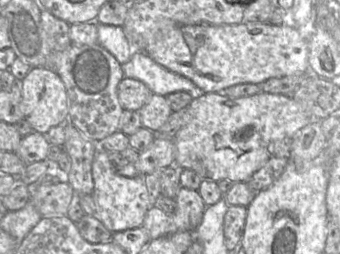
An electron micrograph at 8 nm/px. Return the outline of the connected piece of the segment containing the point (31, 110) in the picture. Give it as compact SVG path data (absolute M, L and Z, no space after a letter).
M45 67L31 68L20 82L21 111L34 132L46 134L68 120L68 99L59 75Z

